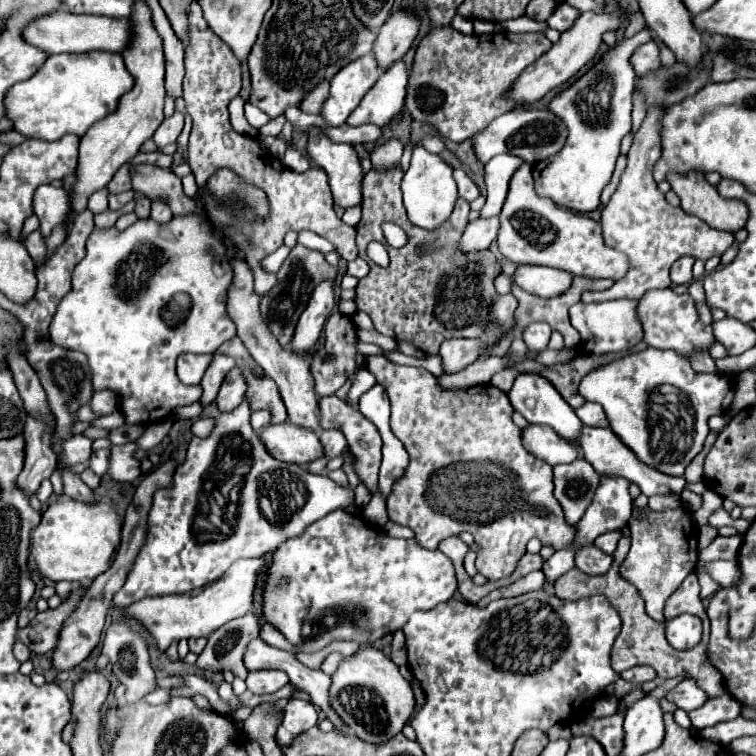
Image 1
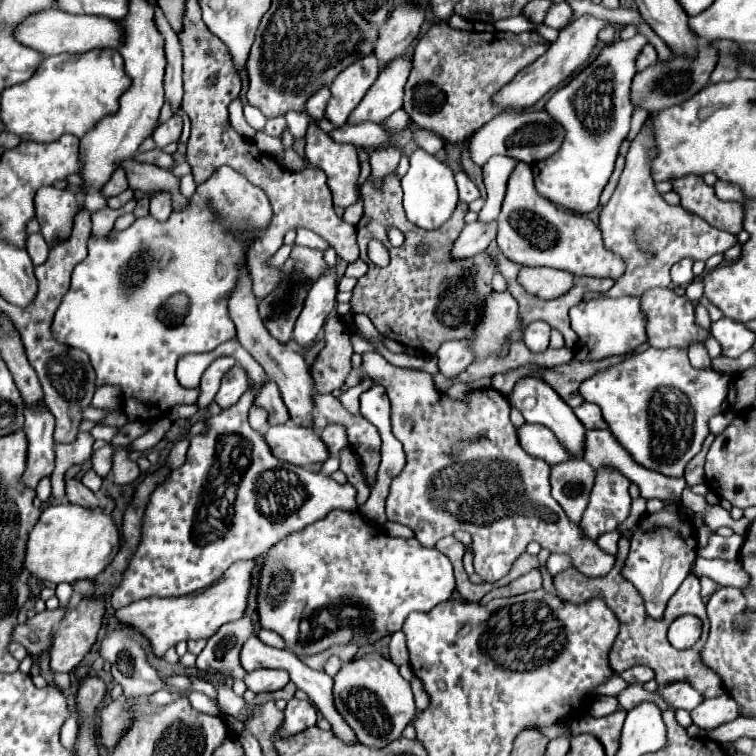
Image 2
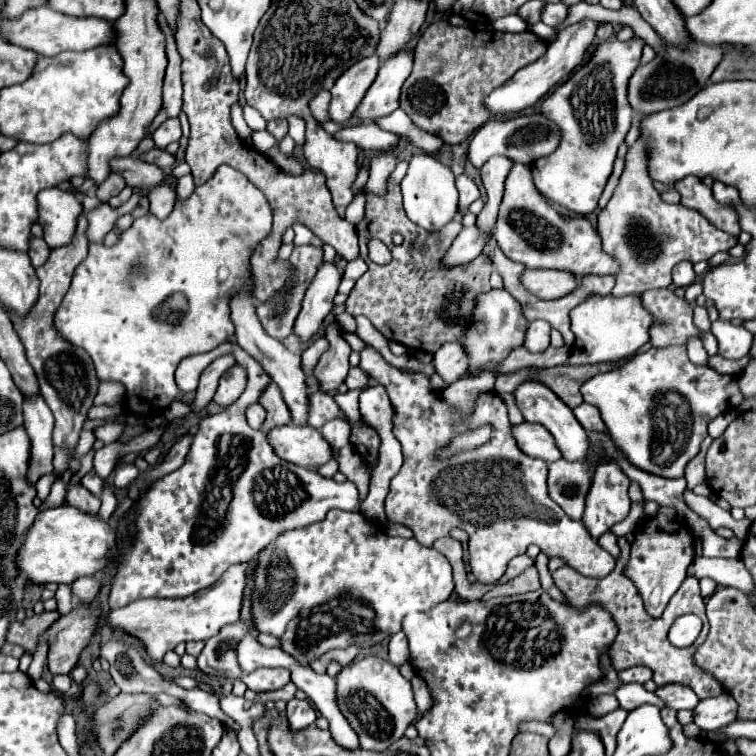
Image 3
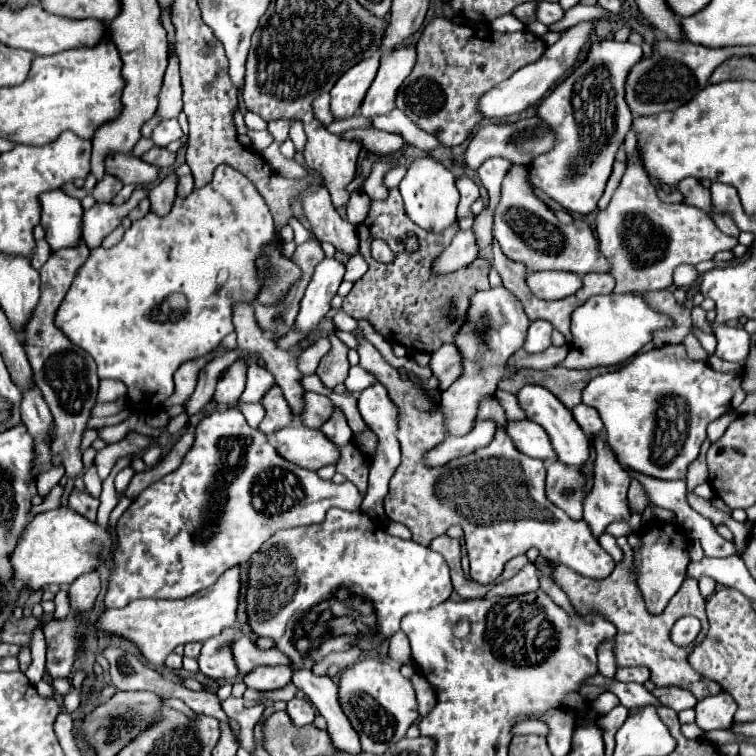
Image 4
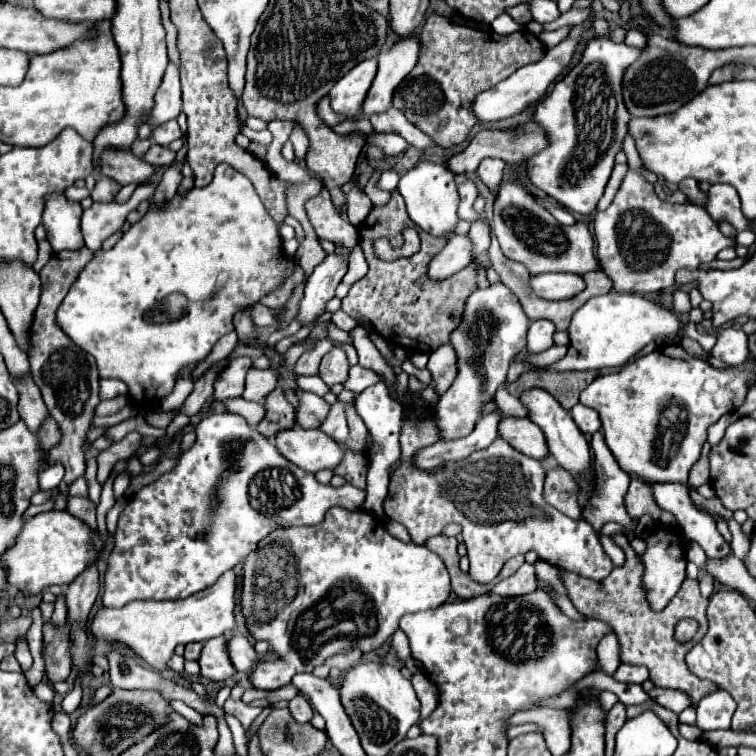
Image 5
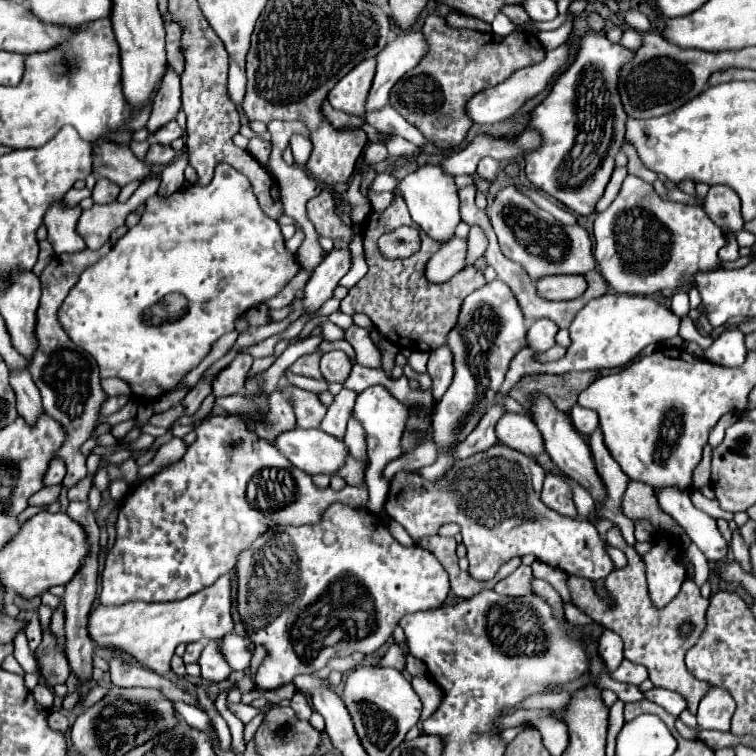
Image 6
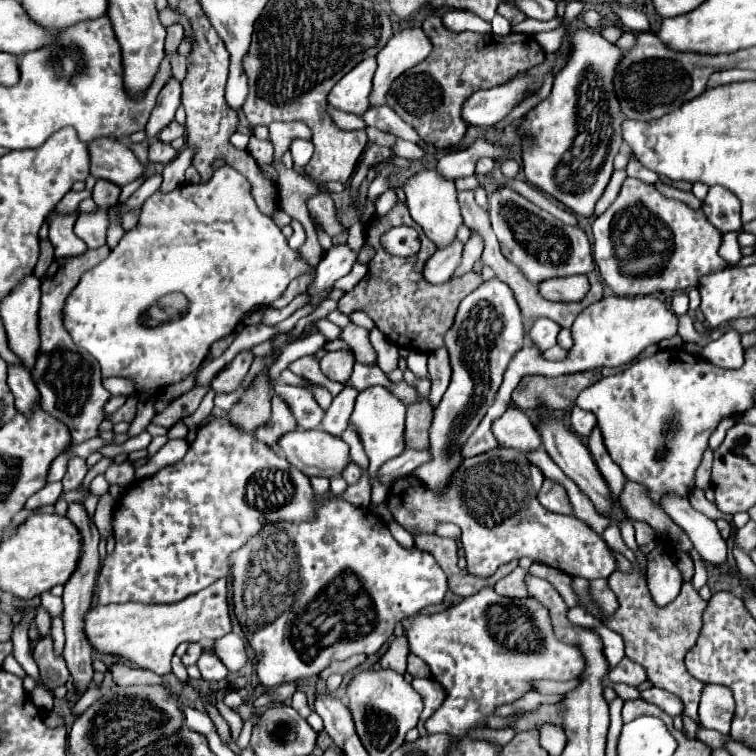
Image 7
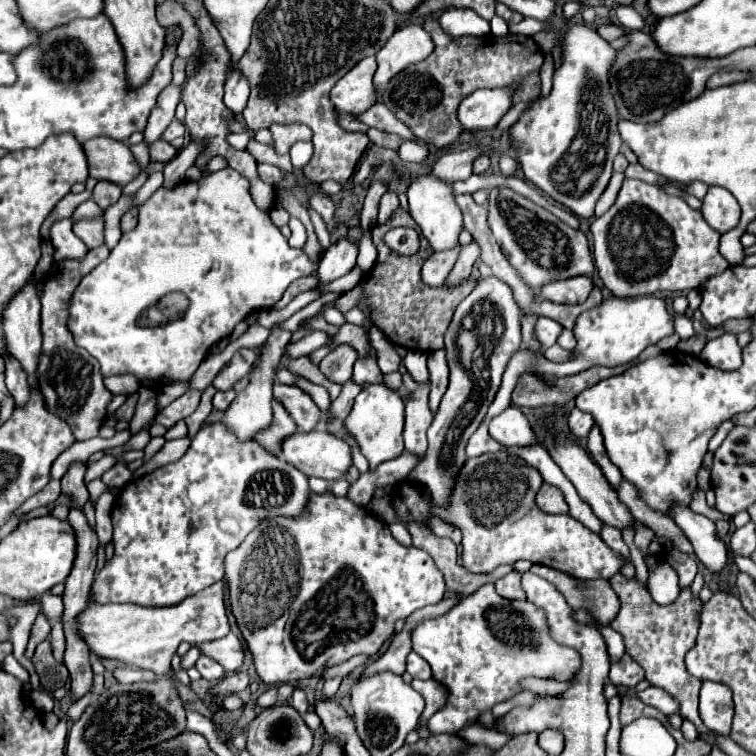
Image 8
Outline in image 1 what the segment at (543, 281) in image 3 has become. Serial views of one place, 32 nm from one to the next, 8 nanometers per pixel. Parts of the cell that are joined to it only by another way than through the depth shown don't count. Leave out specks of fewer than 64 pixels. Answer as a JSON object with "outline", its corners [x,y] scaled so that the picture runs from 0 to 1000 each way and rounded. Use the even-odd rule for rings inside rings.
{"outline":[[[685,352],[680,373],[714,394],[733,394],[757,378],[757,362],[722,352]]]}

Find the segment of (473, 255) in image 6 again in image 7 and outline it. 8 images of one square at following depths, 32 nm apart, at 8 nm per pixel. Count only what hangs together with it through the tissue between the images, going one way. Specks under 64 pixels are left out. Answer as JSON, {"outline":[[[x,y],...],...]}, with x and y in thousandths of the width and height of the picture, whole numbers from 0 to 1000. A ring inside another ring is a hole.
{"outline":[[[624,310],[624,315],[619,317],[619,323],[614,325],[614,333],[611,333],[611,344],[603,354],[603,360],[598,362],[598,368],[606,368],[606,365],[614,365],[616,360],[624,357],[627,347],[635,344],[638,339],[638,328],[635,328],[635,317],[630,317],[630,310]]]}

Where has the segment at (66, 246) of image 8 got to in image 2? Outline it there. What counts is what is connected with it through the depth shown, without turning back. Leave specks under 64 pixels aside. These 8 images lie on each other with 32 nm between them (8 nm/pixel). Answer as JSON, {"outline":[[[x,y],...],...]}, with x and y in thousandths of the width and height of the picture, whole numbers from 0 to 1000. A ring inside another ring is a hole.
{"outline":[[[66,246],[48,254],[48,288],[56,299],[56,312],[63,325],[77,325],[93,315],[103,280],[103,265],[93,251]]]}

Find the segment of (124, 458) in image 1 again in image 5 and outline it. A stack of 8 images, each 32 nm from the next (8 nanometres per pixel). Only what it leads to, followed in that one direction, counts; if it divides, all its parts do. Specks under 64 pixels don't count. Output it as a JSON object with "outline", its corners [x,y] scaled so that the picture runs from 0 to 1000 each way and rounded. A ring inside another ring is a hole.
{"outline":[[[156,627],[156,630],[153,630],[153,635],[151,635],[151,659],[153,659],[153,661],[164,659],[164,651],[169,648],[169,640],[172,640],[169,627]]]}

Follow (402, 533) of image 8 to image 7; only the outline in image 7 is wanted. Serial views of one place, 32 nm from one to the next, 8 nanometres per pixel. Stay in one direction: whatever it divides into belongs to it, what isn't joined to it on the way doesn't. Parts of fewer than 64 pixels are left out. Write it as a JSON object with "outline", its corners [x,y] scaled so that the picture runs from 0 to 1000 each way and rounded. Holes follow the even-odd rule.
{"outline":[[[519,690],[519,693],[513,693],[513,698],[516,698],[516,704],[519,704],[519,709],[532,720],[532,722],[548,722],[548,714],[545,714],[545,706],[540,704],[540,701],[534,701],[526,690]]]}

